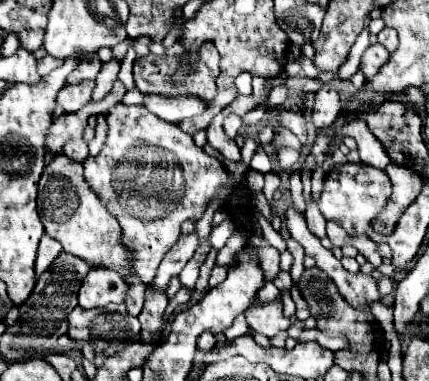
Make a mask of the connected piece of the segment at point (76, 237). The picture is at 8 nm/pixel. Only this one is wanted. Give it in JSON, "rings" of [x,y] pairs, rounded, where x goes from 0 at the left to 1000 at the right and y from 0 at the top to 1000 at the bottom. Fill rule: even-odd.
{"rings":[[[128,409],[100,446],[91,472],[91,514],[86,546],[105,609],[138,630],[147,656],[198,682],[207,698],[259,703],[296,735],[310,719],[310,698],[301,698],[296,646],[282,646],[282,593],[263,562],[245,546],[235,520],[217,509],[212,488],[193,467],[193,436],[170,425],[156,409]]]}

